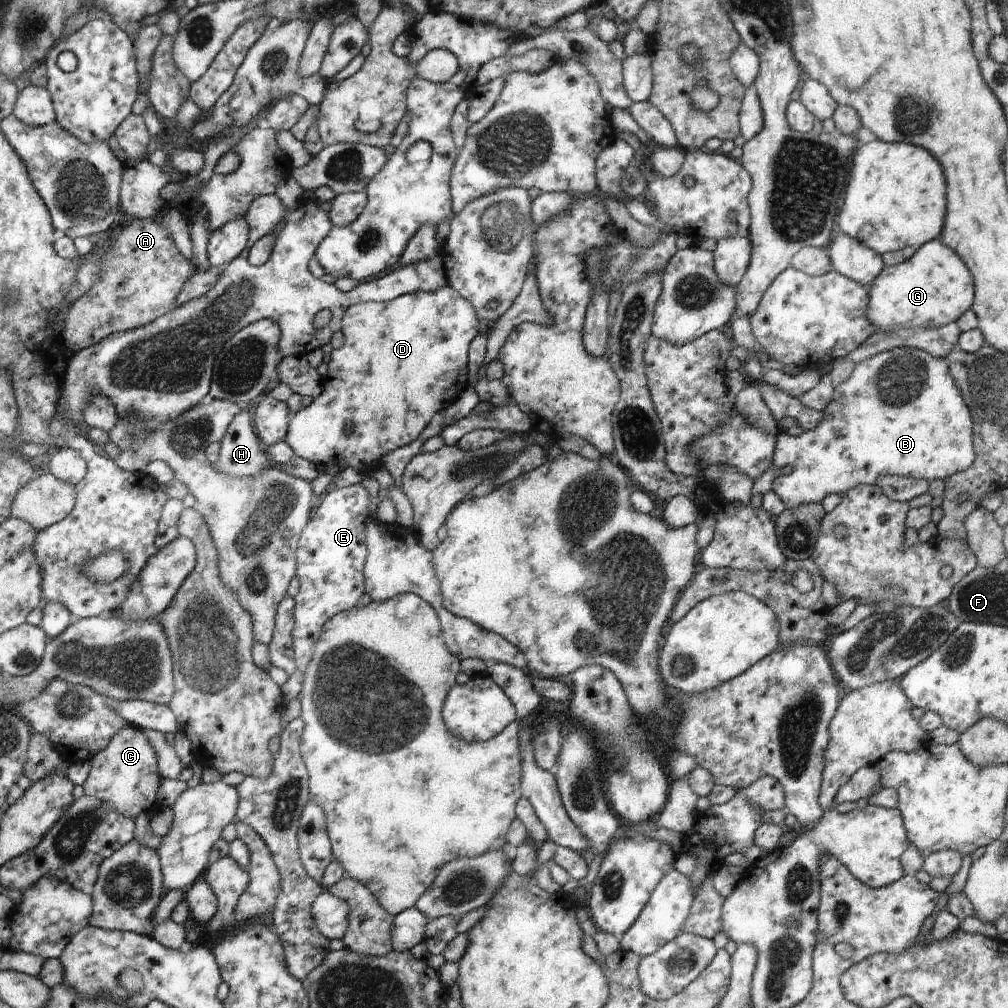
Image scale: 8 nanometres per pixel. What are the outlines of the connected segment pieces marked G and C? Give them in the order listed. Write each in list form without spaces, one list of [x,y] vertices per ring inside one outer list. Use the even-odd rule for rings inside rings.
[[[935,239],[919,247],[908,260],[885,266],[867,290],[869,303],[865,315],[868,322],[876,328],[874,333],[898,329],[931,329],[956,322],[964,312],[972,309],[975,297],[973,276],[964,261],[942,241]]]
[[[128,725],[116,731],[108,746],[89,760],[90,769],[86,782],[82,785],[86,795],[107,802],[124,816],[135,818],[140,812],[151,815],[160,806],[156,792],[160,784],[158,757],[143,732]]]

